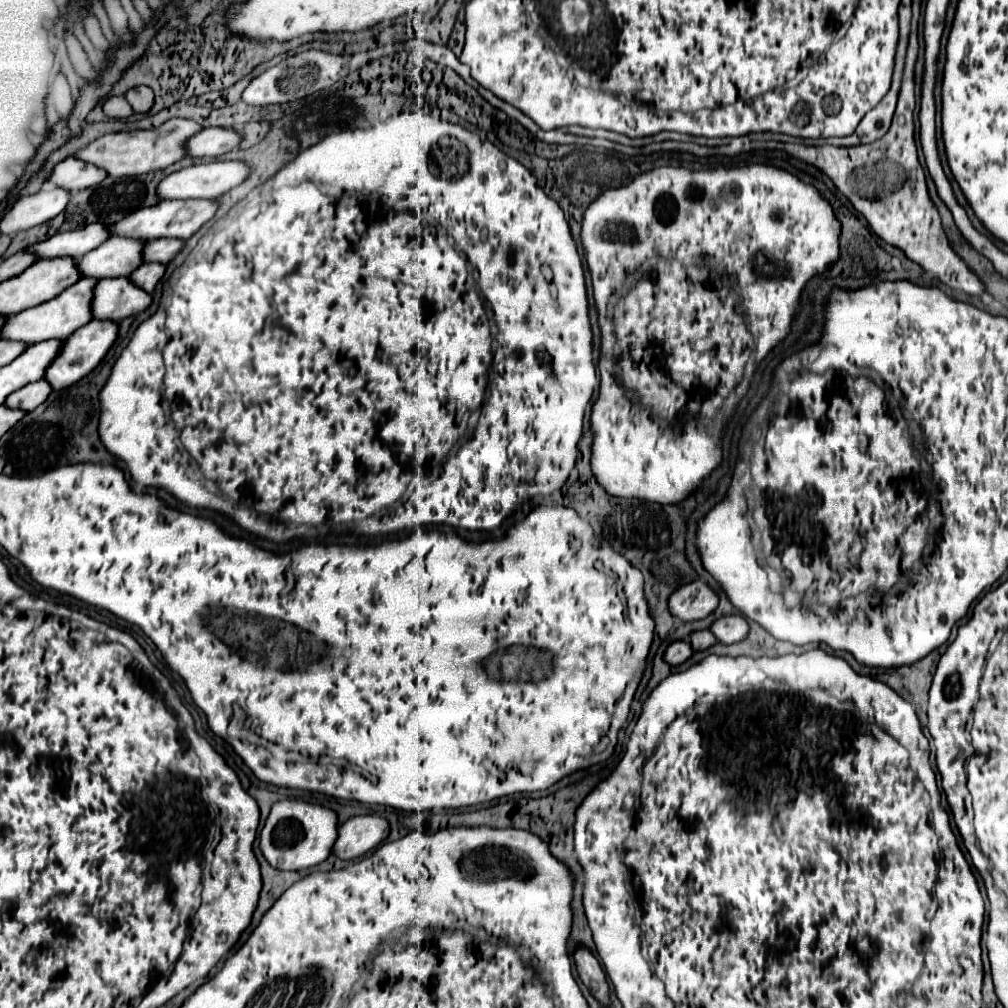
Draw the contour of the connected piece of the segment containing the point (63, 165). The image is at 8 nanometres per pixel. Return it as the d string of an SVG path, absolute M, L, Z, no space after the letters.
M66 158L58 162L58 166L54 166L54 170L48 176L48 182L64 190L78 192L78 190L100 184L104 178L106 178L104 170L76 158Z

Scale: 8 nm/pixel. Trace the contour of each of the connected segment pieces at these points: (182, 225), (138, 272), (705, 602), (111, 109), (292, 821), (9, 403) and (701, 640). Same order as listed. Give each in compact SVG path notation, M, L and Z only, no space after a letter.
M164 200L158 202L146 210L136 210L134 214L128 214L116 224L108 226L110 236L124 236L124 238L134 238L134 240L154 240L154 238L190 238L202 224L206 224L218 208L216 200Z
M152 262L152 264L144 264L144 266L136 268L128 278L130 278L130 282L132 282L132 284L136 284L138 288L142 288L144 292L148 292L148 294L150 294L150 292L156 288L158 280L162 278L164 270L166 270L166 266Z
M702 580L680 586L668 598L670 614L684 622L706 618L716 606L718 606L718 594L710 590Z
M110 96L110 98L106 98L104 104L102 104L102 110L104 110L104 114L108 118L128 118L134 112L124 96Z
M280 800L272 806L270 816L260 832L260 850L276 870L306 870L324 862L338 838L338 814L322 804L304 800Z
M38 380L38 382L26 384L24 388L12 392L12 394L6 398L4 406L6 406L6 408L14 408L14 410L30 412L30 410L34 410L36 406L40 406L40 404L48 398L50 392L52 392L52 388L48 386L48 382L46 382L46 380Z
M700 630L700 632L692 632L692 634L688 636L688 642L690 642L692 650L696 652L696 650L704 650L704 648L712 646L712 644L716 642L716 638L712 636L710 630Z

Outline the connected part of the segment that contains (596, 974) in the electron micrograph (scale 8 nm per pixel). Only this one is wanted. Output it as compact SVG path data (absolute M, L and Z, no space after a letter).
M578 944L574 950L574 962L576 962L576 970L578 970L578 976L584 982L584 986L596 996L596 1000L602 1006L610 1006L608 982L606 982L606 976L602 972L598 958L584 944Z

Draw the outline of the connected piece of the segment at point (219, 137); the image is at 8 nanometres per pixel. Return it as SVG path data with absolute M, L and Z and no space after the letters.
M206 128L194 134L190 142L186 142L186 156L190 158L218 158L230 150L234 150L240 142L240 136L234 130L226 128Z

